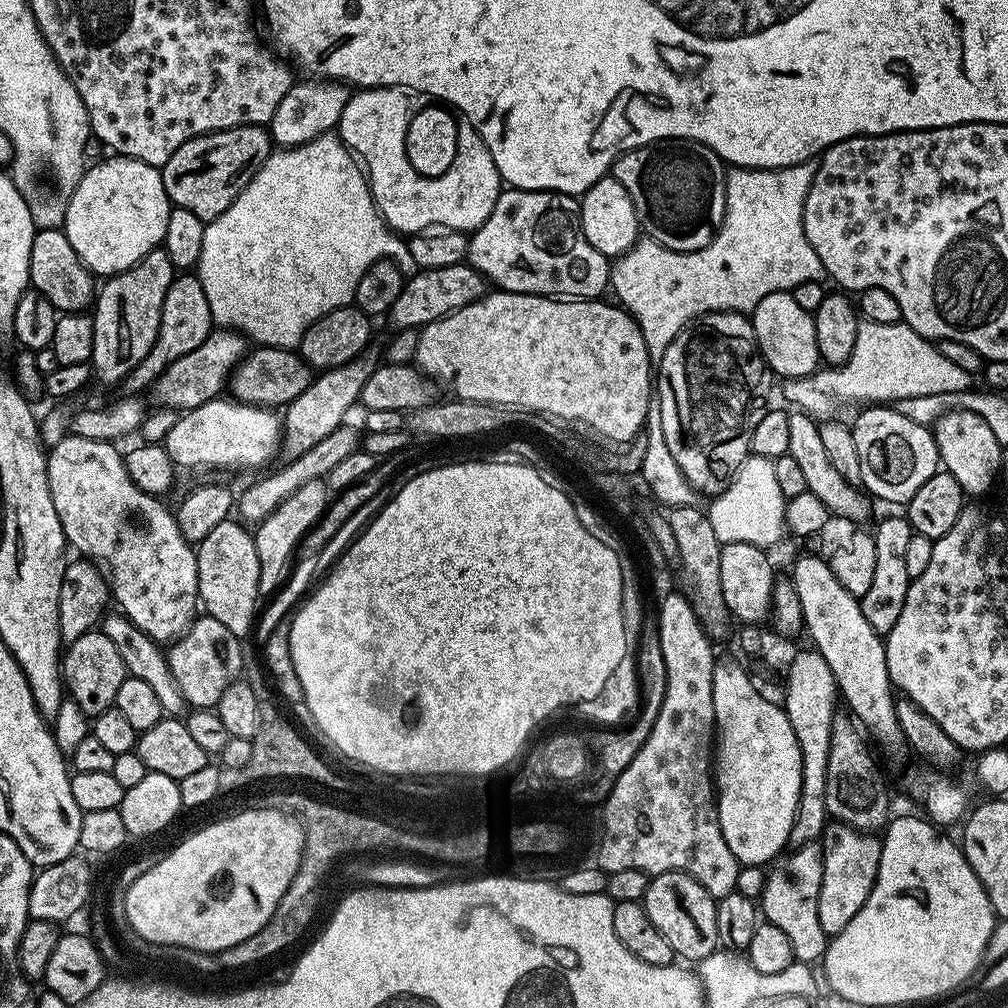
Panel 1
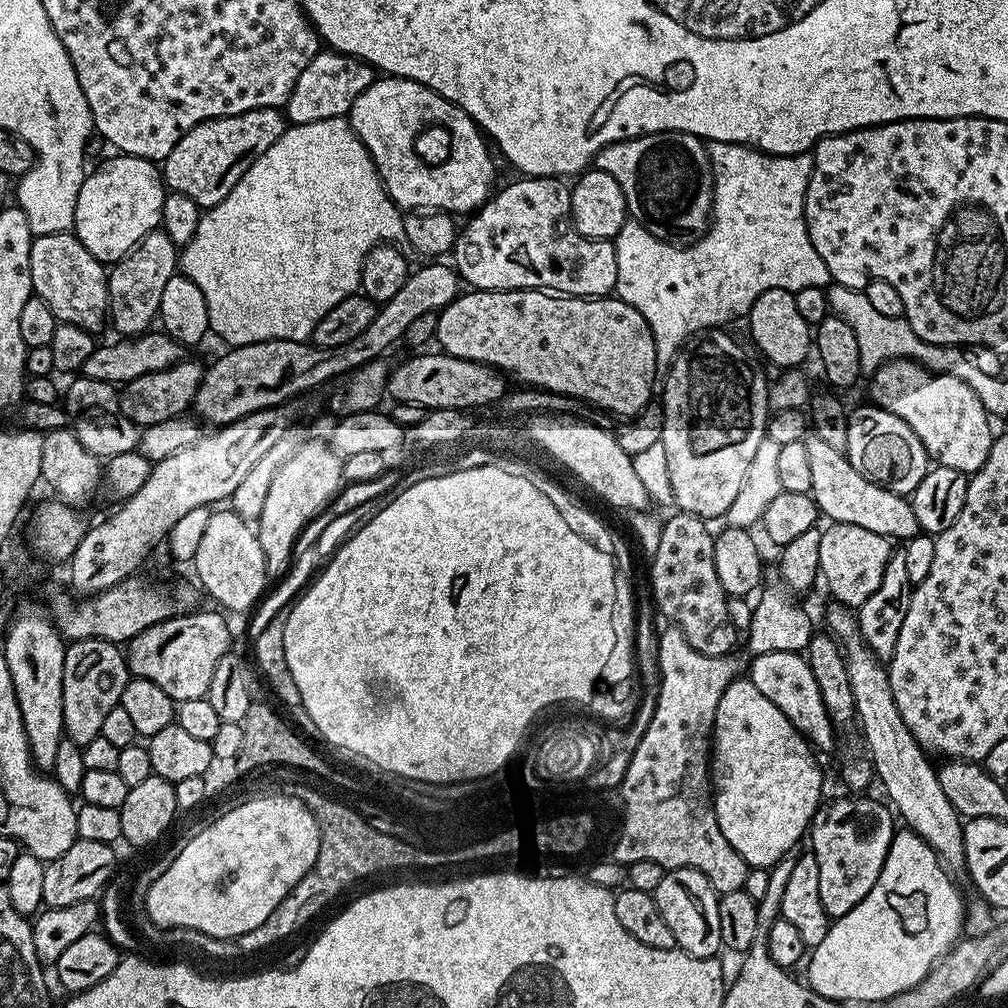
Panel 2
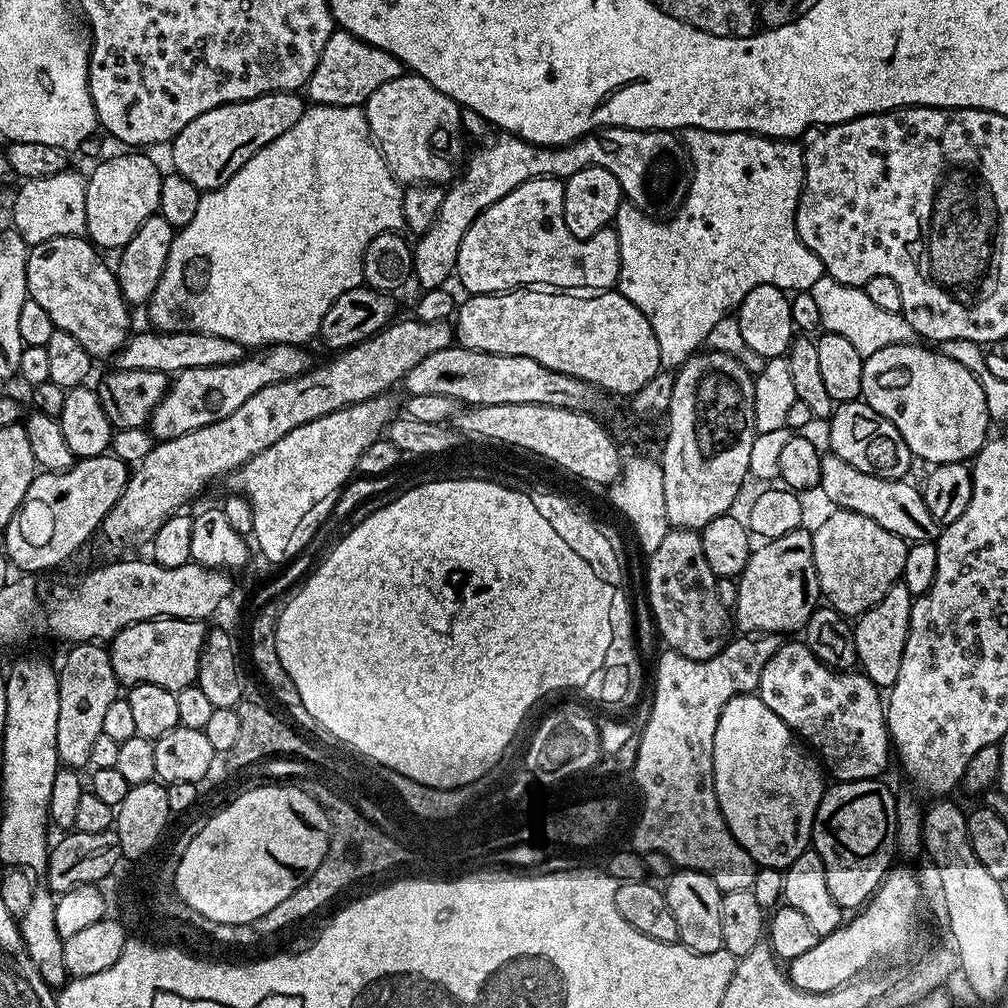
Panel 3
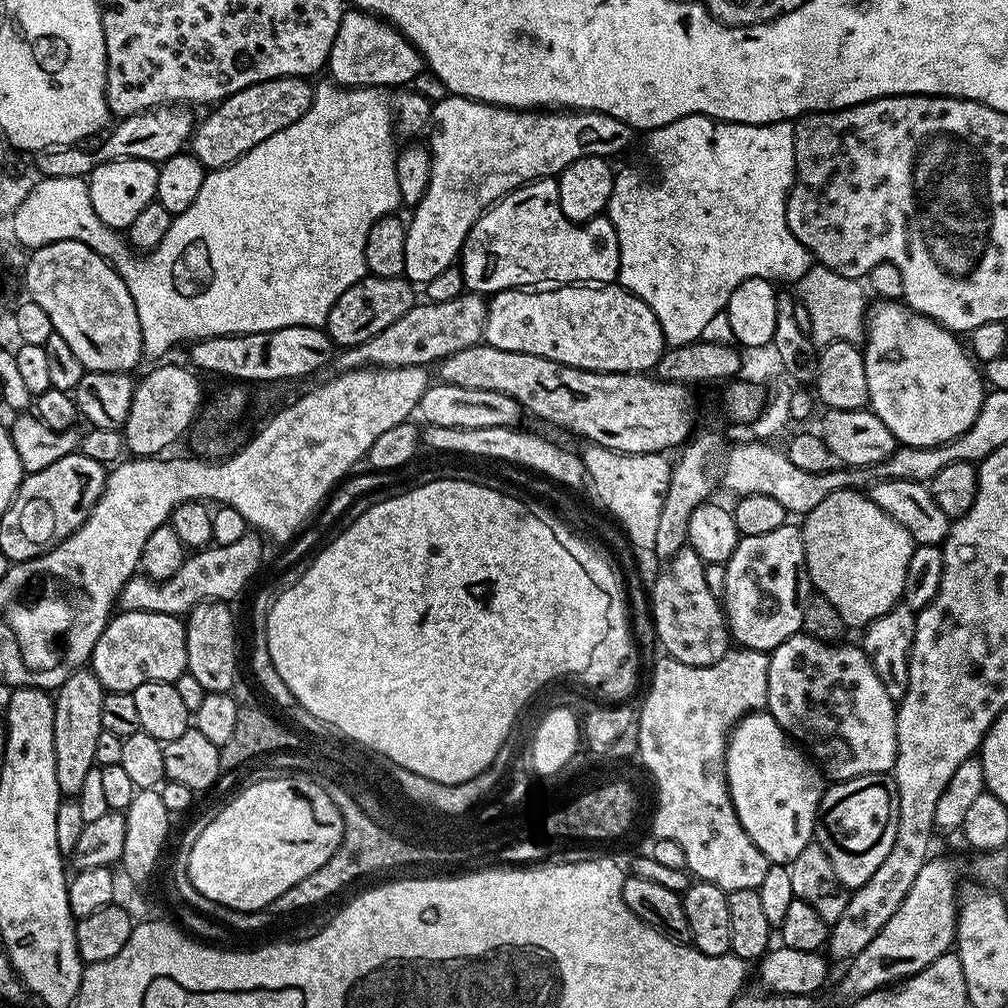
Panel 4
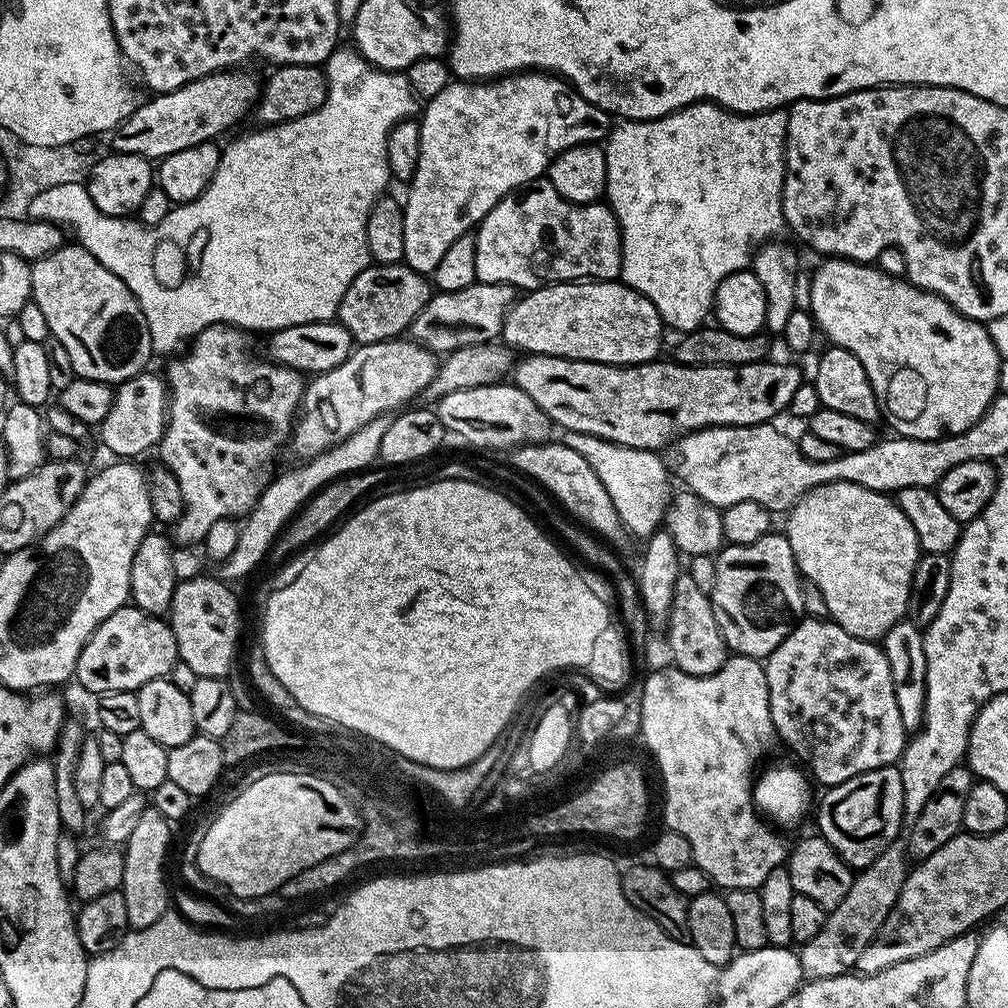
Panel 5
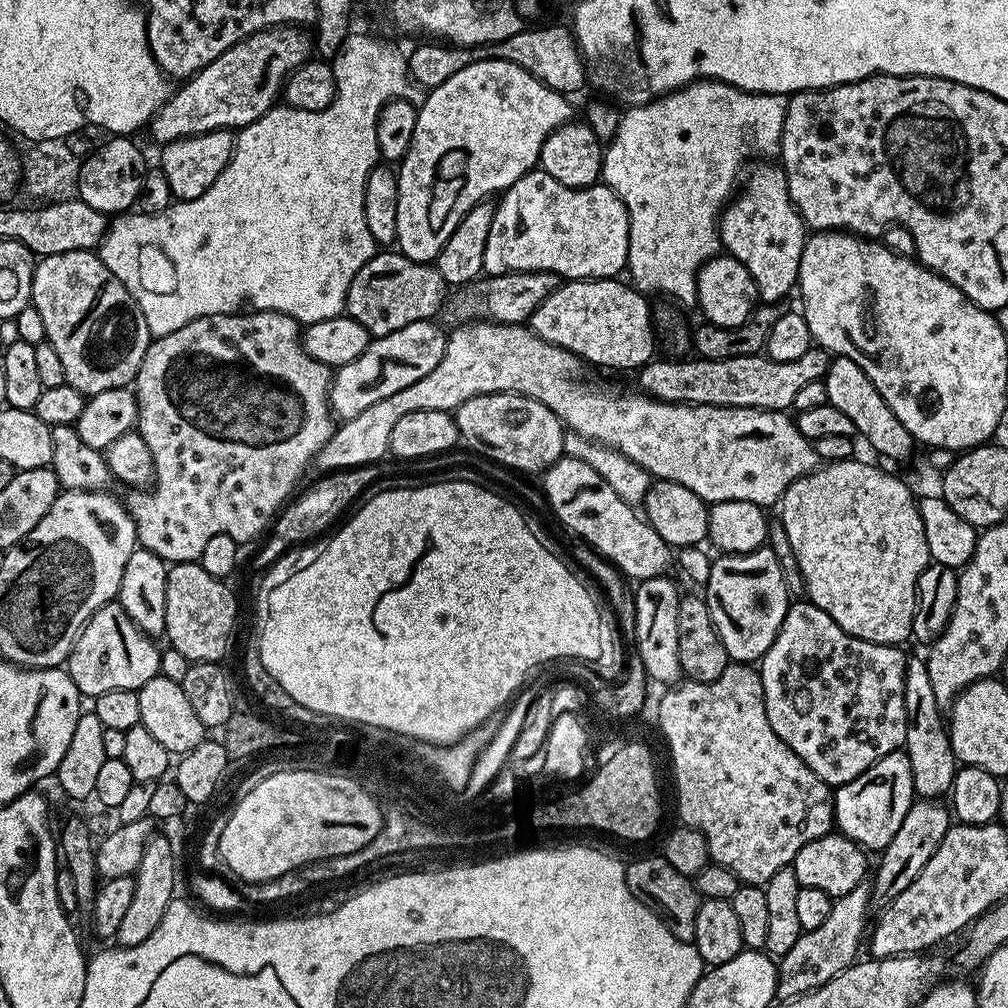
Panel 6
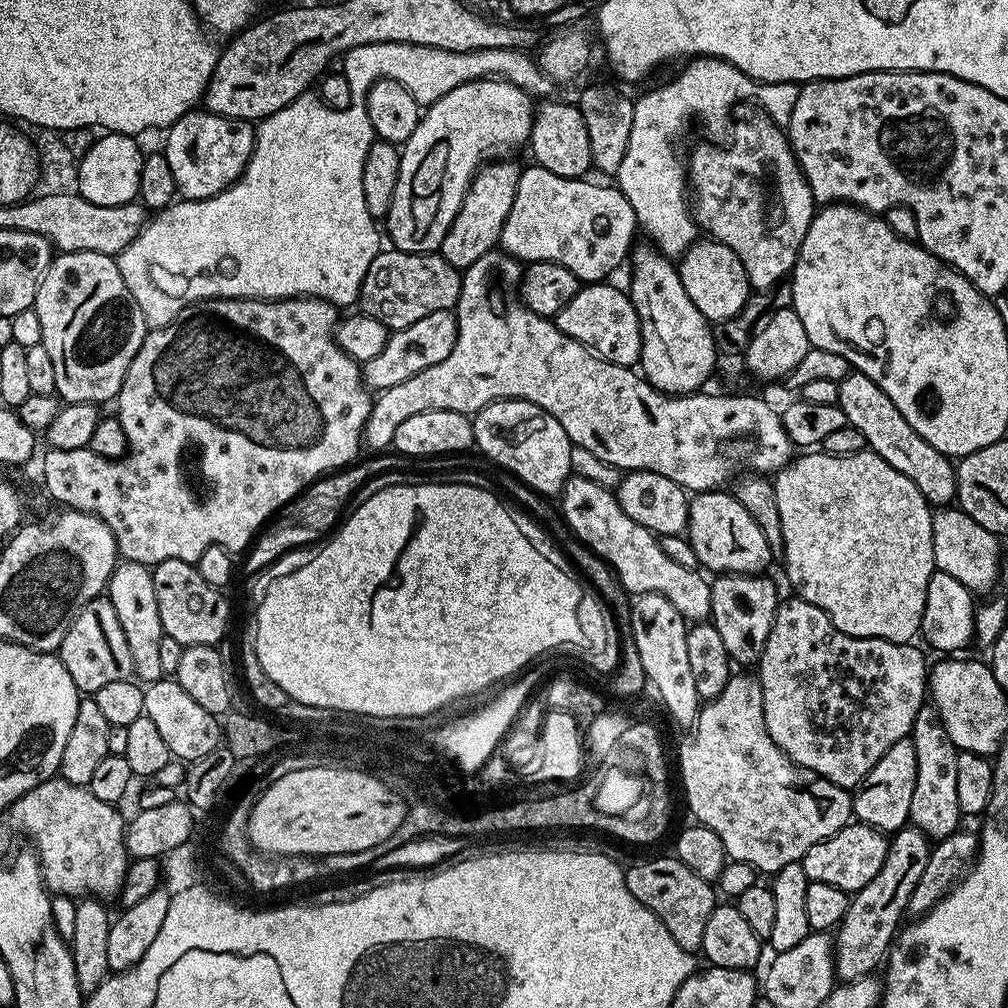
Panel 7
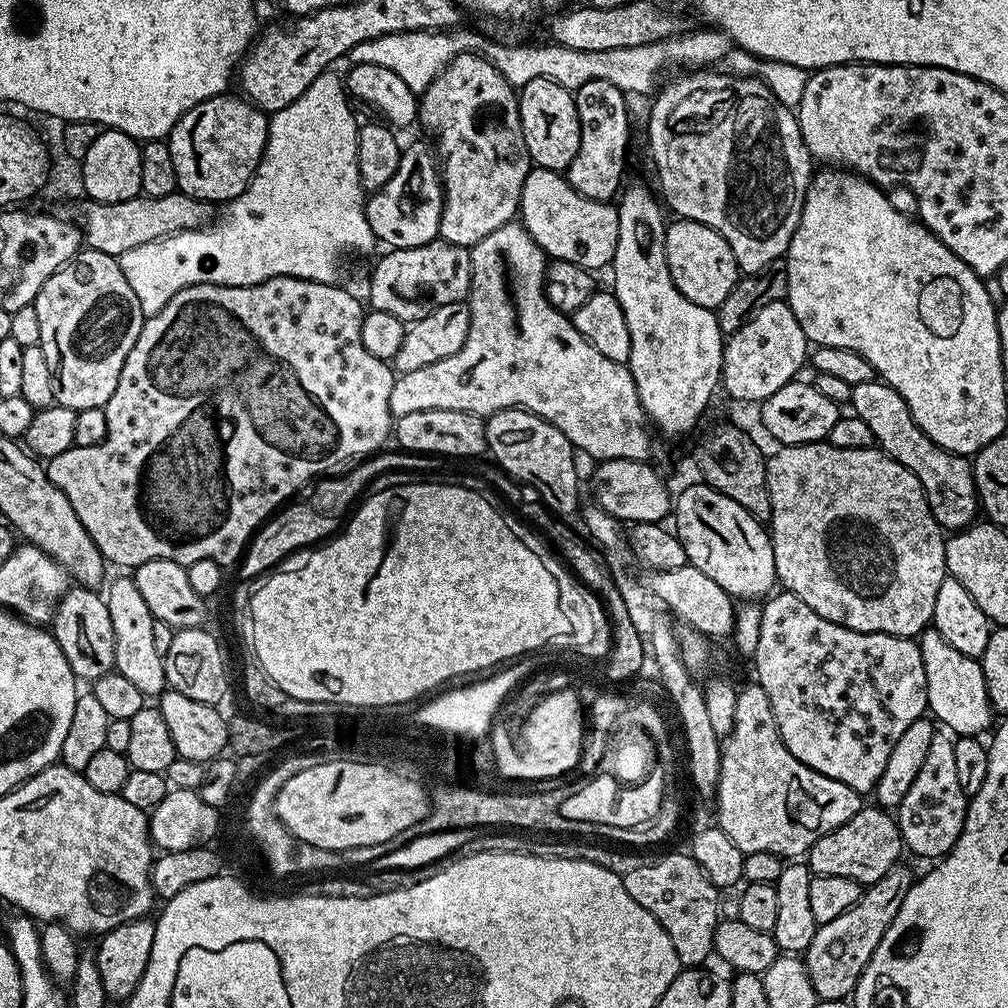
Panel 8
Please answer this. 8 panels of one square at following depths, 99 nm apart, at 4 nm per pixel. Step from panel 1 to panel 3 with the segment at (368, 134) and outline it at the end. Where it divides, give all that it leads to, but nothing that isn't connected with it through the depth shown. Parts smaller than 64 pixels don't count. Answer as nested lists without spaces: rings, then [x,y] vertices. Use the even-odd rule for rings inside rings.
[[[405,74],[394,78],[394,82],[385,82],[384,85],[378,86],[378,90],[374,90],[374,94],[370,94],[370,98],[362,107],[372,139],[379,146],[386,166],[390,166],[393,178],[400,181],[401,185],[435,184],[444,186],[453,179],[448,172],[448,164],[440,164],[440,160],[434,160],[432,156],[436,152],[430,148],[434,130],[448,130],[448,128],[436,128],[436,124],[452,124],[452,120],[462,120],[460,105],[454,103],[449,96],[442,94],[434,86],[430,86],[430,82],[426,82],[426,78],[415,74]]]

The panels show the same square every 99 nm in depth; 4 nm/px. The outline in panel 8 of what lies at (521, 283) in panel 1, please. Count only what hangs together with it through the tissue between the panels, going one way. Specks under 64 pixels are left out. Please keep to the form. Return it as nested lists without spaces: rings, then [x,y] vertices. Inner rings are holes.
[[[533,167],[520,195],[519,219],[545,257],[574,262],[589,270],[607,269],[618,246],[618,214],[611,203],[591,200],[568,184],[561,173]]]

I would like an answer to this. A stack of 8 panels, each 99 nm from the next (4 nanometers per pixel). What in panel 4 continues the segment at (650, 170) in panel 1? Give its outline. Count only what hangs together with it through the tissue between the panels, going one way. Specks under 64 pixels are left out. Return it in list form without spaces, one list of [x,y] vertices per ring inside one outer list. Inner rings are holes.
[[[451,94],[443,98],[445,100],[437,99],[432,106],[431,123],[434,127],[431,129],[432,140],[430,139],[430,186],[426,186],[422,202],[418,202],[411,209],[412,221],[409,219],[406,224],[408,233],[403,277],[416,286],[427,286],[430,278],[438,278],[442,270],[457,263],[474,222],[493,204],[497,204],[506,193],[521,188],[532,180],[559,177],[560,172],[566,170],[570,162],[578,162],[578,158],[613,158],[612,156],[626,151],[631,146],[634,136],[634,130],[629,124],[601,112],[521,110],[503,108],[497,104],[487,104]]]

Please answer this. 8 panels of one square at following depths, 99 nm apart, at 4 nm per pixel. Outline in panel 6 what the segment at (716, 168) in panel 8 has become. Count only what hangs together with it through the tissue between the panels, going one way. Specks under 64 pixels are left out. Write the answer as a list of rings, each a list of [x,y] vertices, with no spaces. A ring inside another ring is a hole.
[[[776,162],[757,163],[760,165],[749,174],[744,189],[742,184],[718,221],[723,251],[750,270],[756,295],[765,305],[775,303],[797,287],[806,239],[806,225],[800,211],[792,205],[784,169],[779,163],[772,163]]]

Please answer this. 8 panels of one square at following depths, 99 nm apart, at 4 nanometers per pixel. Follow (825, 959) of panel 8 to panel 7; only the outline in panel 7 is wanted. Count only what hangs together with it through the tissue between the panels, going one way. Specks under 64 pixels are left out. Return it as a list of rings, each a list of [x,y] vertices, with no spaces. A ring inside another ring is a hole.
[[[905,826],[891,837],[886,862],[868,885],[851,897],[846,914],[834,932],[834,963],[836,979],[840,982],[871,976],[876,964],[885,963],[888,950],[896,939],[902,919],[906,914],[908,899],[919,884],[926,868],[930,851],[927,836],[911,826]]]

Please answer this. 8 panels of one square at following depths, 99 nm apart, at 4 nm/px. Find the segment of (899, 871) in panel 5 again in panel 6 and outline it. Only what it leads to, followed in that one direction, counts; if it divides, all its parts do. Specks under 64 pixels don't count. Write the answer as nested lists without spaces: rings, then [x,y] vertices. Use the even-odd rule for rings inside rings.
[[[867,883],[854,886],[850,894],[842,894],[833,899],[830,914],[826,917],[826,922],[818,926],[818,930],[801,932],[798,942],[794,942],[794,947],[778,960],[776,994],[780,1000],[790,1000],[794,996],[812,992],[856,963],[858,959],[856,951],[860,948],[860,939],[863,936],[865,939],[866,929],[870,924],[868,904],[872,903],[872,889]]]

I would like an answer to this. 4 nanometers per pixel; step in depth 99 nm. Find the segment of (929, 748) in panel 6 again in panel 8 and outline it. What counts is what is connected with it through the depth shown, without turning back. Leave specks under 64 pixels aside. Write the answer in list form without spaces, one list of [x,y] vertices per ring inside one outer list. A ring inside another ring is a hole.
[[[937,734],[930,742],[930,750],[922,762],[922,770],[918,770],[918,778],[914,778],[910,790],[906,790],[906,798],[894,809],[896,825],[900,827],[900,836],[904,840],[905,849],[927,862],[936,862],[948,855],[962,834],[964,819],[968,813],[969,797],[962,794],[962,785],[958,783],[958,765],[954,763],[953,737],[948,734]]]

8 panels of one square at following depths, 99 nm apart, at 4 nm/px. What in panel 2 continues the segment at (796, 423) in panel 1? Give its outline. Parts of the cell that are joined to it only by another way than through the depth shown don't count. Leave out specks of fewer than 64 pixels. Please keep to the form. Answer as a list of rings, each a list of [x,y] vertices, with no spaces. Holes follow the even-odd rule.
[[[815,434],[805,439],[804,445],[812,472],[810,494],[820,509],[821,517],[829,516],[827,519],[833,524],[849,524],[862,526],[862,530],[874,530],[874,534],[882,534],[896,542],[907,542],[912,537],[921,535],[922,531],[908,496],[900,496],[858,474],[844,452],[834,450],[834,446],[822,442],[822,438]]]

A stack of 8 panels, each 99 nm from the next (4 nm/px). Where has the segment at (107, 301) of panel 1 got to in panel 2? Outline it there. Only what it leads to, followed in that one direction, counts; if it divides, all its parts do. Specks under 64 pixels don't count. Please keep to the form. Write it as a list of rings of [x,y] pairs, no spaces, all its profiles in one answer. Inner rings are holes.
[[[163,230],[146,234],[142,242],[135,244],[122,259],[111,265],[108,272],[108,315],[110,324],[120,331],[121,337],[138,336],[153,327],[166,282],[177,272],[178,246]]]

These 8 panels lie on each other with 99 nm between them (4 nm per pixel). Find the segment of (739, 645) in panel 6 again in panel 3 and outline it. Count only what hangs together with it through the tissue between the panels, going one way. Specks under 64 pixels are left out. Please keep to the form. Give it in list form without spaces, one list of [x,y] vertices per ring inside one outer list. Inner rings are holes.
[[[801,526],[781,538],[757,545],[737,579],[734,622],[744,634],[785,634],[799,631],[821,601],[814,570],[812,532]]]

